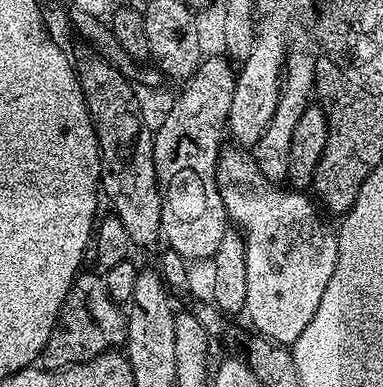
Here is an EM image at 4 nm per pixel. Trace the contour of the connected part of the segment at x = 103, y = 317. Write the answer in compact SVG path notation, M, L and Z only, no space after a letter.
M80 273L75 276L75 288L65 297L53 333L43 350L41 363L47 369L71 367L74 363L85 363L95 358L102 351L122 348L126 342L127 317L124 308L109 297L98 274Z

